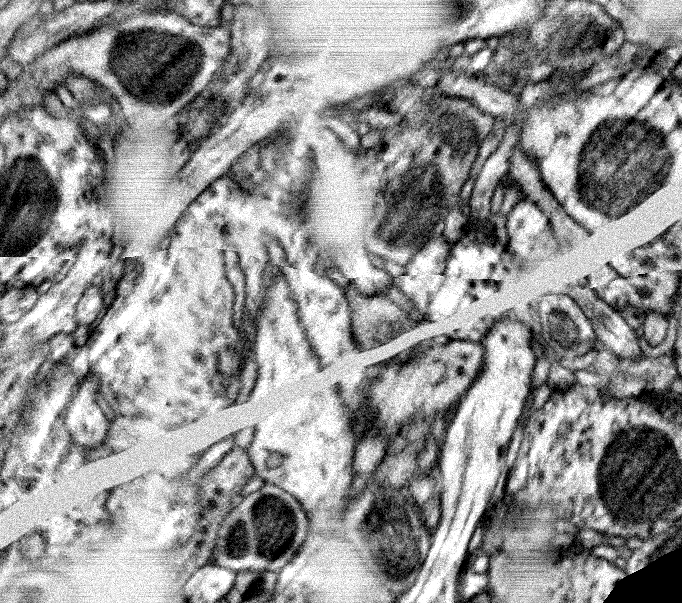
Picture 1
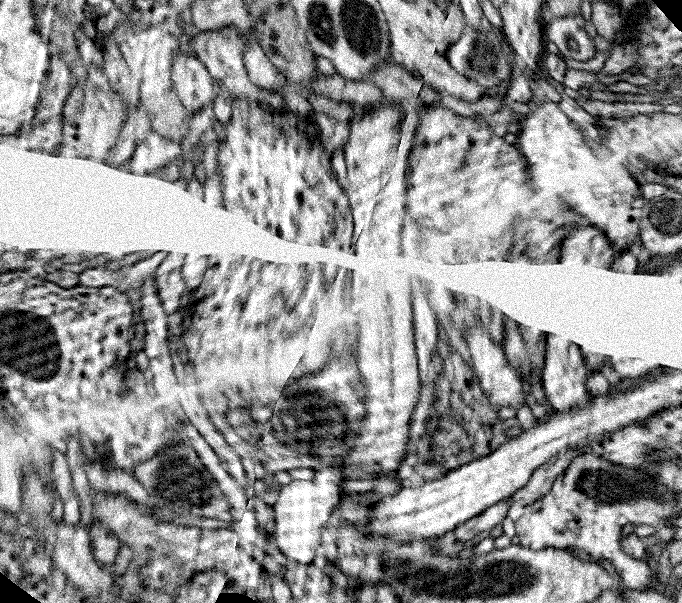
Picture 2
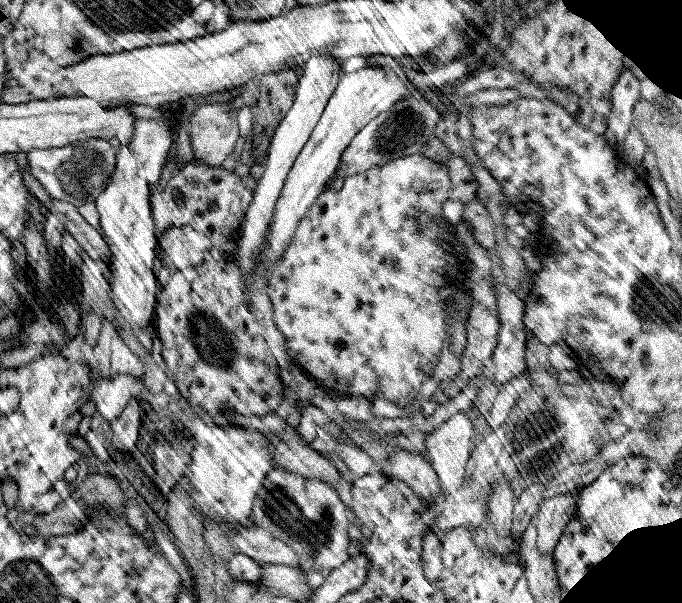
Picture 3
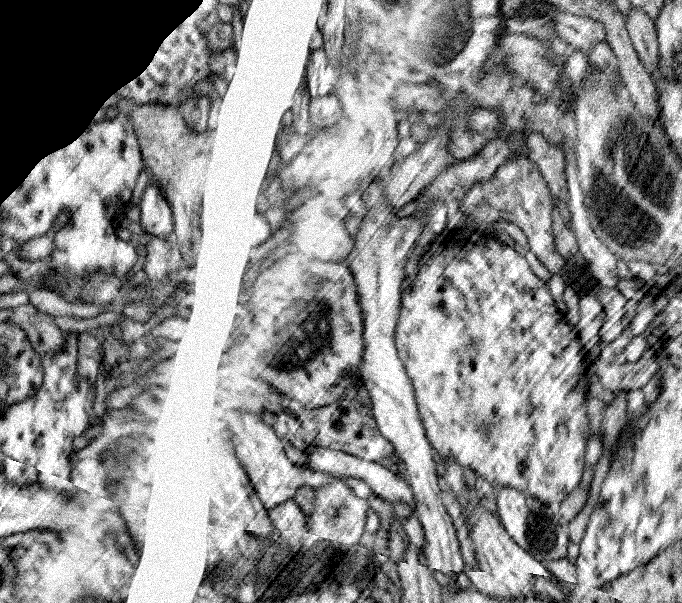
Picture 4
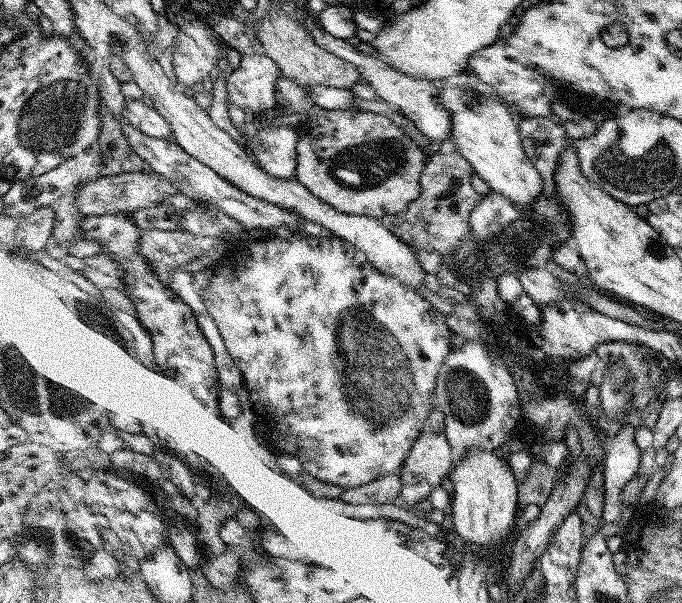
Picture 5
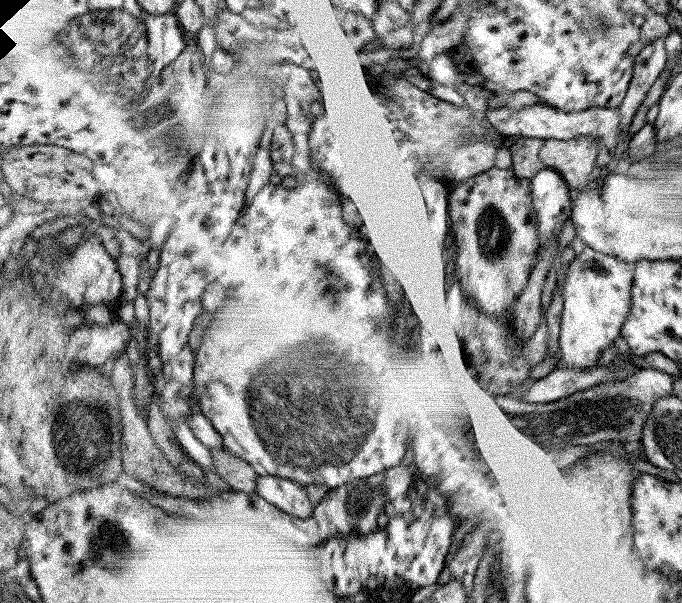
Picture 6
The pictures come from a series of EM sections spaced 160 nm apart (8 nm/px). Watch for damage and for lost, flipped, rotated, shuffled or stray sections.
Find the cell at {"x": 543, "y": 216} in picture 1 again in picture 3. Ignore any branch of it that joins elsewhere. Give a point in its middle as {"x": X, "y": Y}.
{"x": 148, "y": 151}

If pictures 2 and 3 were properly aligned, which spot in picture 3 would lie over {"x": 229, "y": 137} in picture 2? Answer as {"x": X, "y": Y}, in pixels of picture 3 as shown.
{"x": 423, "y": 386}

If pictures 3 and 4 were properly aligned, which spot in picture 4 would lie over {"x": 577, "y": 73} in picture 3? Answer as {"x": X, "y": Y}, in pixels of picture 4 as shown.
{"x": 675, "y": 591}

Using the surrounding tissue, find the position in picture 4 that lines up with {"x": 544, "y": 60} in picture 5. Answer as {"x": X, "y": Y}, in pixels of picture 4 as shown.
{"x": 93, "y": 355}

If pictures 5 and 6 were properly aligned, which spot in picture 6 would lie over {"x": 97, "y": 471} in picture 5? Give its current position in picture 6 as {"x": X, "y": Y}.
{"x": 108, "y": 227}

